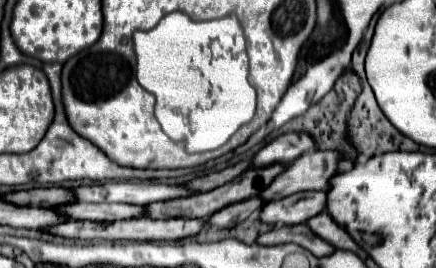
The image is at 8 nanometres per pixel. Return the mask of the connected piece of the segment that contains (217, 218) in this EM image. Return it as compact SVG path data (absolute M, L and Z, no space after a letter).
M249 198L245 202L235 202L235 204L229 204L221 210L217 210L217 214L209 216L207 224L209 226L215 226L215 228L233 228L235 224L243 222L251 212L259 210L263 206L263 200L261 198Z

